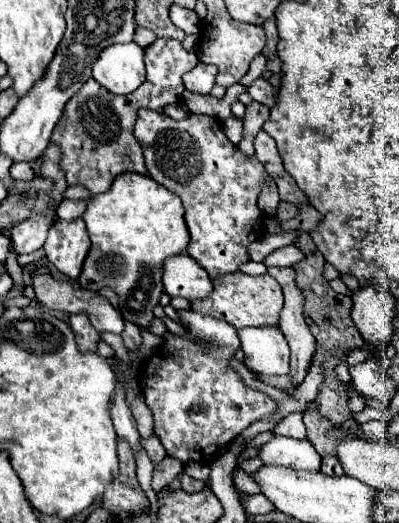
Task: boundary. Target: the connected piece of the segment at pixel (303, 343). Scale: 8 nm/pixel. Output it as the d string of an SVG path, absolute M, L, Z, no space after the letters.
M291 266L283 268L267 268L267 274L271 274L283 288L285 294L285 306L281 310L279 328L285 334L289 348L291 348L291 380L295 384L301 384L307 368L311 364L311 356L315 352L315 338L309 332L305 318L303 318L303 298L301 288L295 284L295 272Z

